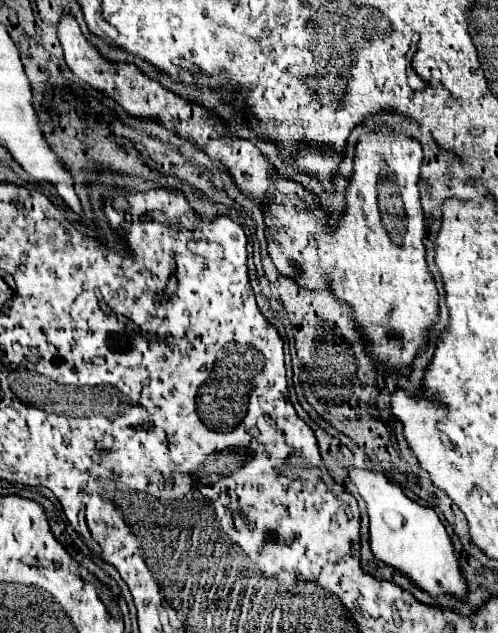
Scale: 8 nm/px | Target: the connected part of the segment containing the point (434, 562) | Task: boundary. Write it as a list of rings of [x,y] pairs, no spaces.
[[[350,466],[348,482],[358,488],[358,494],[366,502],[370,518],[370,550],[376,560],[398,570],[416,588],[424,590],[432,598],[454,596],[464,602],[468,596],[468,582],[460,568],[452,540],[446,534],[444,524],[438,520],[436,512],[432,508],[422,508],[406,498],[404,492],[398,486],[390,484],[390,480],[380,472]]]

